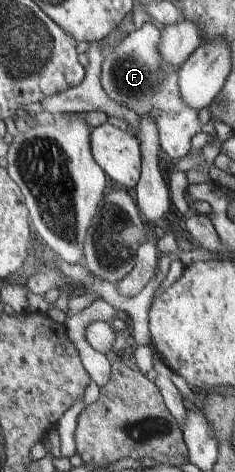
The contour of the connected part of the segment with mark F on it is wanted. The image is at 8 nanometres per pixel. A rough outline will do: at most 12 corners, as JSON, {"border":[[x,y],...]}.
{"border":[[150,21],[103,58],[112,101],[156,121],[161,149],[202,131]]}

